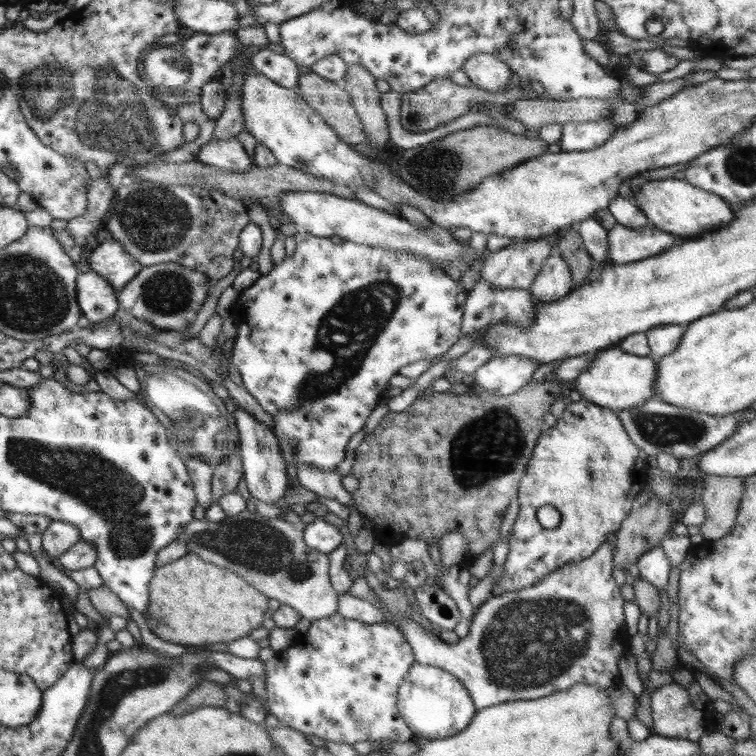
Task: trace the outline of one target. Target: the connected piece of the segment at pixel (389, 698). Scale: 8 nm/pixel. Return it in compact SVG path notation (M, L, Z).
M336 612L334 616L312 621L306 633L298 633L288 648L276 651L273 658L263 663L266 703L257 696L246 705L239 702L232 704L231 701L227 703L227 707L232 706L234 711L253 723L262 724L270 712L285 727L344 744L380 739L404 742L414 735L398 712L397 692L415 660L411 646L392 623L365 624L343 618Z

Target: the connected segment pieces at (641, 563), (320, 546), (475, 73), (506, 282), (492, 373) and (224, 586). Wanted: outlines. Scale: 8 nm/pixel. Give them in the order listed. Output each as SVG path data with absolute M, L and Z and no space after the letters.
M662 548L650 549L636 560L635 565L641 578L651 582L659 590L666 590L671 567L668 556L664 554Z
M322 517L308 524L302 537L308 547L326 555L344 543L340 530L324 521Z
M488 53L472 56L464 62L462 70L474 87L488 92L504 91L510 81L509 67Z
M545 237L514 239L514 243L510 243L505 249L487 253L485 262L479 270L481 278L500 289L528 290L536 280L544 261L551 255L553 245L554 243L548 243Z
M518 355L493 356L475 370L473 384L508 396L532 381L532 374L538 370L539 365L536 361Z
M187 553L154 571L149 582L149 601L144 622L150 632L174 644L206 646L229 643L262 627L269 598L235 572Z

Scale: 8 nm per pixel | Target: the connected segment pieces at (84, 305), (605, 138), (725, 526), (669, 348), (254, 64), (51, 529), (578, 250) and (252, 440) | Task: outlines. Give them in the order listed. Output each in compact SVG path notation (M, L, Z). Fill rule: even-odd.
M92 270L86 273L80 272L76 284L78 306L90 323L113 318L115 312L119 309L117 292L103 276L96 274Z
M606 118L588 122L568 122L563 125L558 144L562 152L588 151L610 141L612 134L621 127L624 126L615 125Z
M708 476L702 494L706 518L700 526L704 542L724 538L732 531L742 501L744 478Z
M688 324L660 325L646 331L650 354L656 362L676 350Z
M264 47L259 48L251 60L251 67L257 74L262 74L264 78L288 90L298 90L299 67L294 59L284 54L276 54L268 47Z
M52 521L42 532L42 547L46 557L55 561L81 540L80 529L63 521Z
M575 226L564 228L561 232L564 237L557 239L555 243L560 246L561 256L571 270L572 287L580 287L586 281L594 262L583 246L582 237L577 233Z
M244 407L234 409L231 415L235 419L239 435L238 443L240 444L243 476L246 479L246 485L248 485L252 499L273 506L276 502L282 502L290 484L286 473L286 462L283 459L275 433L266 424L252 416Z

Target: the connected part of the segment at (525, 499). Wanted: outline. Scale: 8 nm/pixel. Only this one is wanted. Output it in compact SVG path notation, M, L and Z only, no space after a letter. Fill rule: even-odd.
M584 397L568 404L562 412L562 417L557 419L556 425L540 435L527 471L520 480L517 494L520 512L511 530L512 535L508 539L510 551L504 571L491 589L492 596L526 588L542 580L549 572L554 572L568 563L585 560L594 554L604 544L606 536L618 532L631 510L637 507L637 496L646 485L650 470L647 458L646 452L630 440L618 412L594 404ZM547 504L554 507L562 516L560 524L553 530L543 528L536 516L538 509Z

